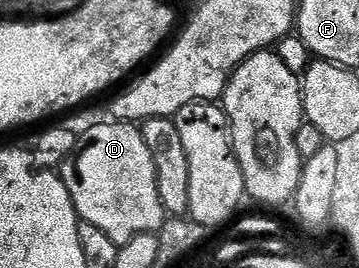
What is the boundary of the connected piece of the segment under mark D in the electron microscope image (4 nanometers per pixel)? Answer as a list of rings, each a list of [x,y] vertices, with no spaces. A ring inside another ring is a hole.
[[[104,120],[79,138],[75,157],[60,167],[61,179],[77,210],[78,219],[95,224],[119,248],[140,234],[160,231],[167,219],[157,187],[157,169],[136,125]]]

